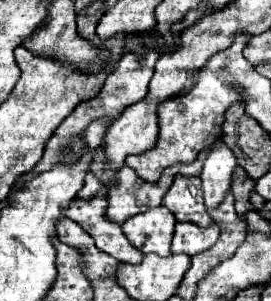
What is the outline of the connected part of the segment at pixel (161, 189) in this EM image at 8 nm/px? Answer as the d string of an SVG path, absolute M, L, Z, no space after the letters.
M204 150L192 164L170 166L166 172L162 172L162 176L156 184L148 184L148 182L140 180L128 166L124 166L118 174L116 190L112 190L112 194L108 194L106 218L112 222L124 222L134 214L140 214L144 210L160 206L164 194L172 186L174 176L176 174L198 176L206 154L208 154L208 150Z

